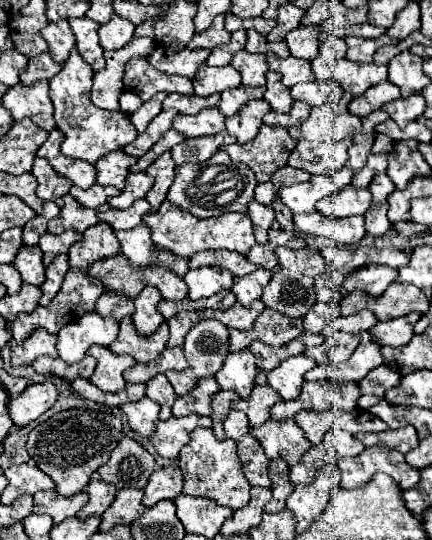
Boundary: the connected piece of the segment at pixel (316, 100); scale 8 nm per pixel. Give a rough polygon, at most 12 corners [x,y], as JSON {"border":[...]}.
{"border":[[308,82],[290,88],[294,100],[324,106],[334,82]]}

